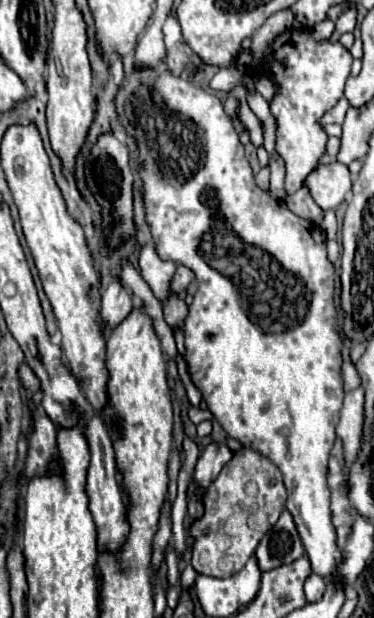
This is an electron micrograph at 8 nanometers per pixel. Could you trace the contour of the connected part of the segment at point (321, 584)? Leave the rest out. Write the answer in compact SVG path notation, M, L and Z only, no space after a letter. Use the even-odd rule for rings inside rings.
M310 574L310 580L306 580L306 584L304 584L306 600L308 602L322 600L324 590L326 590L326 580L322 580L322 576L318 576L318 574Z

